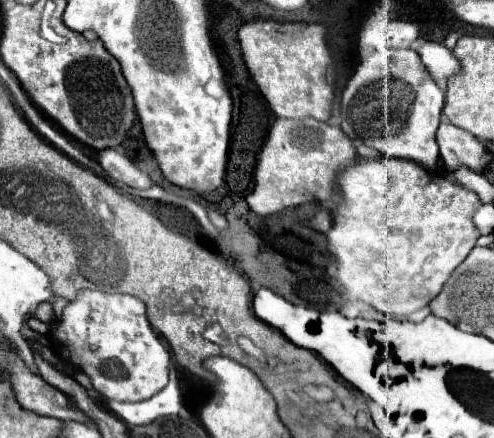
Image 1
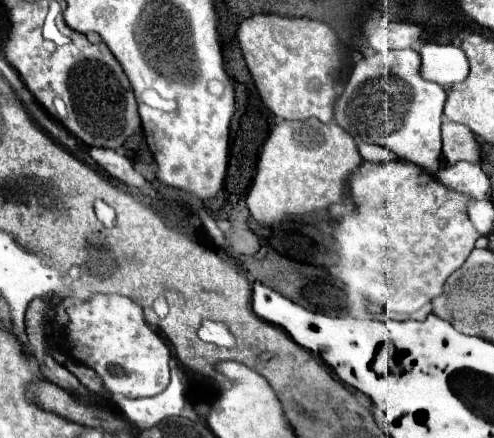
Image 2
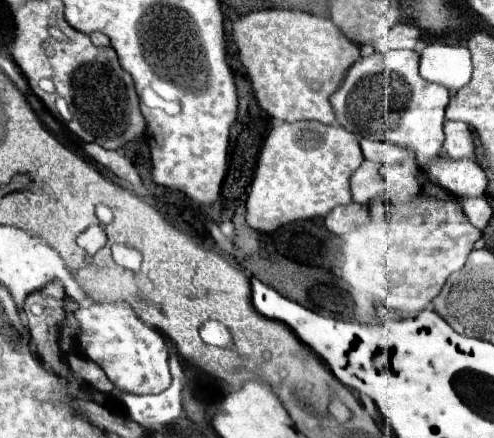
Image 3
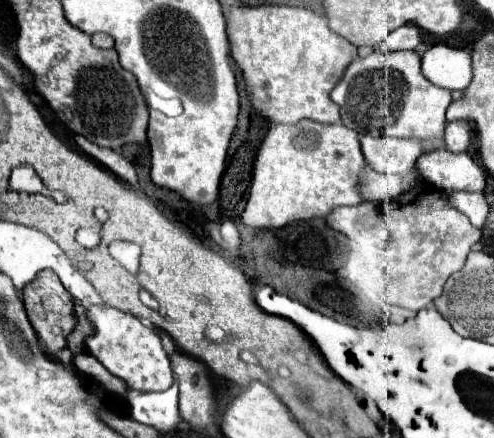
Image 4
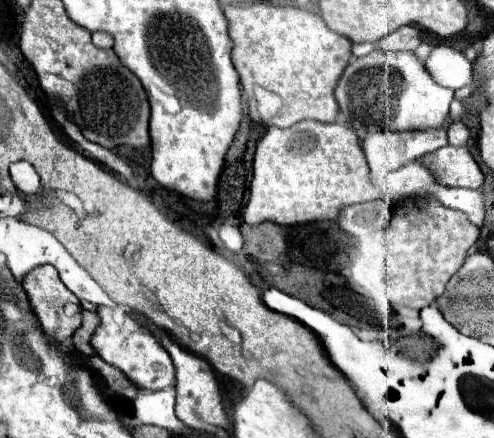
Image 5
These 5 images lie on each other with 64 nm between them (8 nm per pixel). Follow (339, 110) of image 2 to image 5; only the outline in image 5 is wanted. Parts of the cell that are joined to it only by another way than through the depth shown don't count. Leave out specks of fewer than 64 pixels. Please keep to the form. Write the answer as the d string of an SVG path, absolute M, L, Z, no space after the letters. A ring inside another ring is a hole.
M374 50L368 56L352 58L346 66L336 90L336 102L346 120L360 130L360 124L378 130L406 132L424 128L442 128L454 90L438 86L422 62L412 52Z

